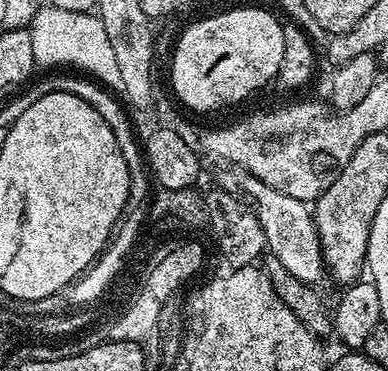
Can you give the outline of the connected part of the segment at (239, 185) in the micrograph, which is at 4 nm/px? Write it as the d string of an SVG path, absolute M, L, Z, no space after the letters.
M228 167L225 170L218 181L219 188L225 189L227 193L235 193L250 202L252 208L256 210L258 223L262 223L262 231L266 235L267 252L276 257L278 263L282 263L282 267L286 267L286 271L290 271L290 275L294 275L302 283L313 287L319 286L319 281L325 280L326 270L316 230L316 220L312 218L312 209L303 201L294 199L290 195L282 195L282 191L274 191L274 187L266 187L266 183L262 183L262 179L250 175L245 169Z

